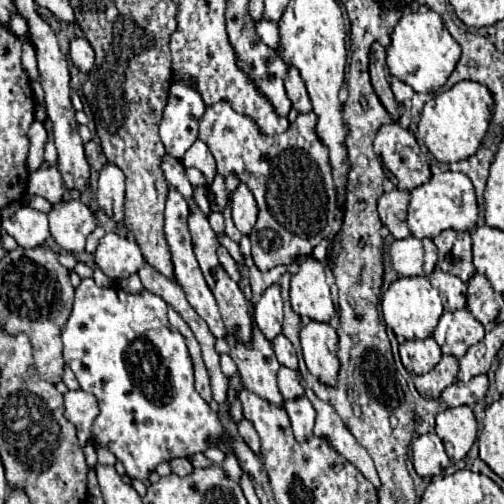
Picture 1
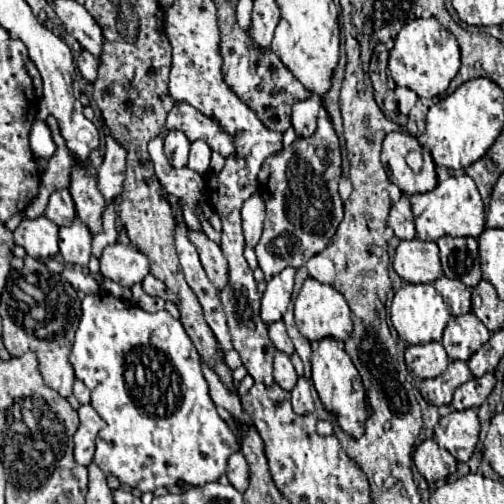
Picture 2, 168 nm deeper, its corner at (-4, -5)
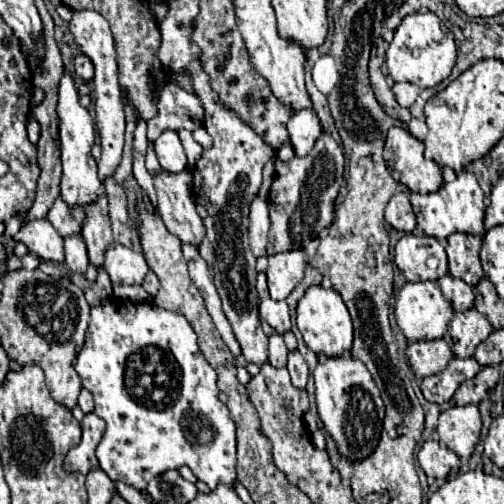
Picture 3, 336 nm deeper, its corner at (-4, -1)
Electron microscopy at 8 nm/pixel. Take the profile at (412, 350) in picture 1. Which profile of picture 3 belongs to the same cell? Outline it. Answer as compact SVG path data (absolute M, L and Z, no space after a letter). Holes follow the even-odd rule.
M445 340L413 342L407 346L405 354L417 378L425 378L441 372L447 366L447 362L453 358L453 352L449 350Z

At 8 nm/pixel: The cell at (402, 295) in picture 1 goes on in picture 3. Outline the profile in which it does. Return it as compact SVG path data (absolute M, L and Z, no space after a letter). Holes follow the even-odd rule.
M407 282L395 296L395 320L409 342L443 338L453 314L455 312L443 298L437 282Z

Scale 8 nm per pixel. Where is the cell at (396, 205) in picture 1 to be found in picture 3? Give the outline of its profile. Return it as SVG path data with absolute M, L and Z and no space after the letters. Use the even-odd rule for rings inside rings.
M397 192L387 208L385 208L385 220L401 232L413 232L415 230L415 214L411 210L411 202L409 196L405 192Z

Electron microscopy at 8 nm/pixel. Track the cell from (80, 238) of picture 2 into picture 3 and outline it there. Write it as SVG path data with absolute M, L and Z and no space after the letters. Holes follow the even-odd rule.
M73 234L73 236L65 238L65 264L71 272L85 274L89 256L87 256L87 246L85 246L81 234Z

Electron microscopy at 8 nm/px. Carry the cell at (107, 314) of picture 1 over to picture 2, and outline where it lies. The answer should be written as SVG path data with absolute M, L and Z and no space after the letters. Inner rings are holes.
M91 294L83 298L83 310L85 314L81 316L77 334L75 334L75 344L71 350L71 364L75 368L77 378L91 390L91 406L95 408L95 412L107 422L107 426L99 432L97 436L97 450L95 450L95 464L107 474L107 476L115 476L121 484L127 484L129 488L137 488L141 492L153 492L159 486L175 486L179 482L187 482L191 486L205 486L209 482L217 482L227 468L227 458L235 452L239 452L239 442L235 432L227 426L227 422L217 414L215 404L209 396L207 390L207 380L201 372L201 360L199 354L191 342L191 338L187 336L185 328L181 326L181 322L177 318L173 318L169 312L161 310L161 312L145 312L135 304L129 304L125 300L117 300L113 296L101 296L101 294Z

